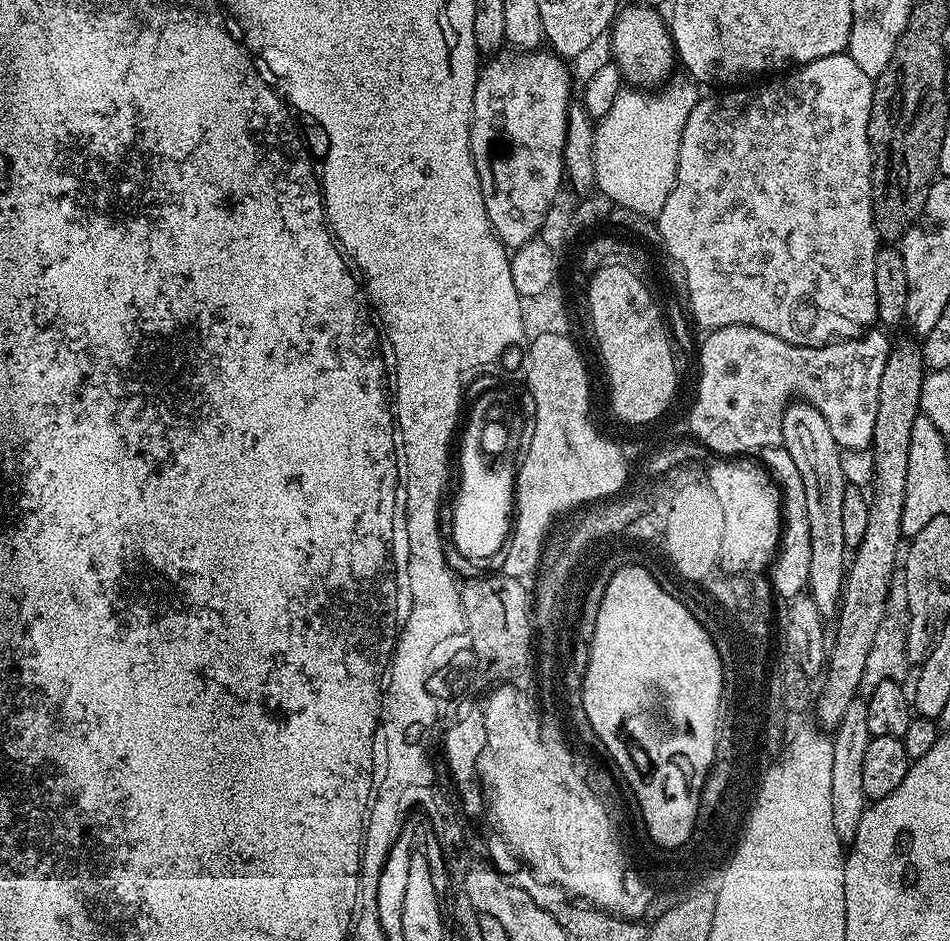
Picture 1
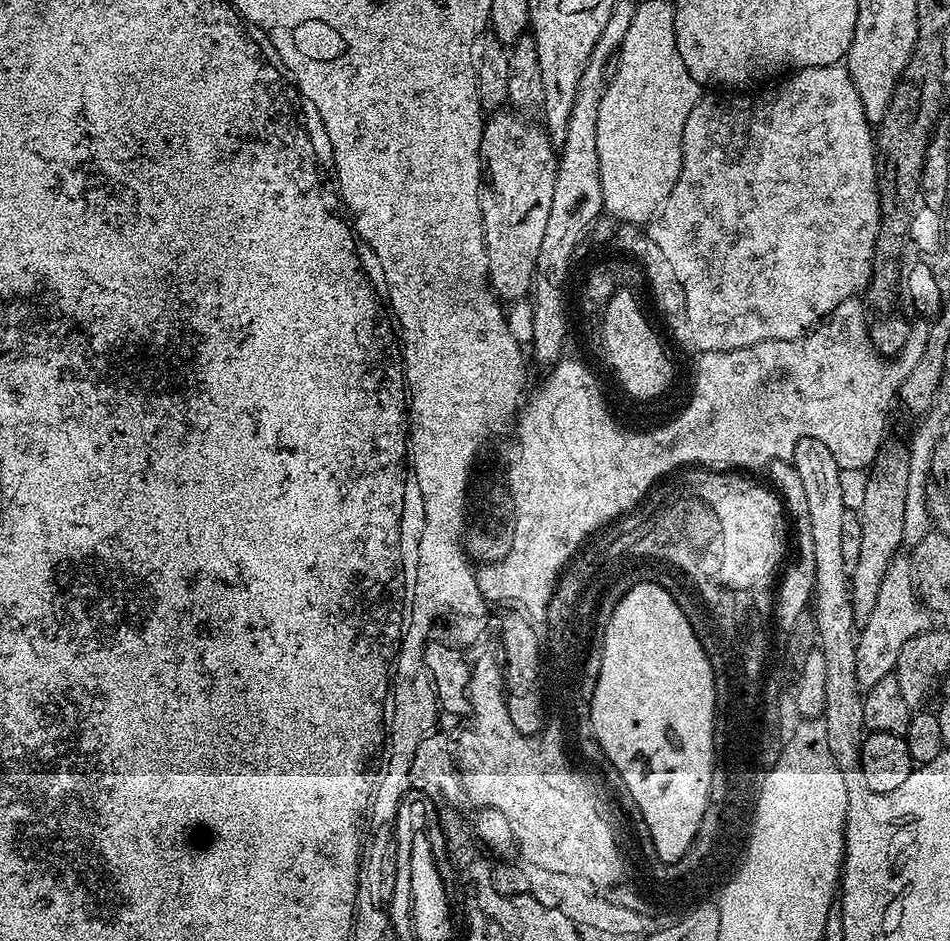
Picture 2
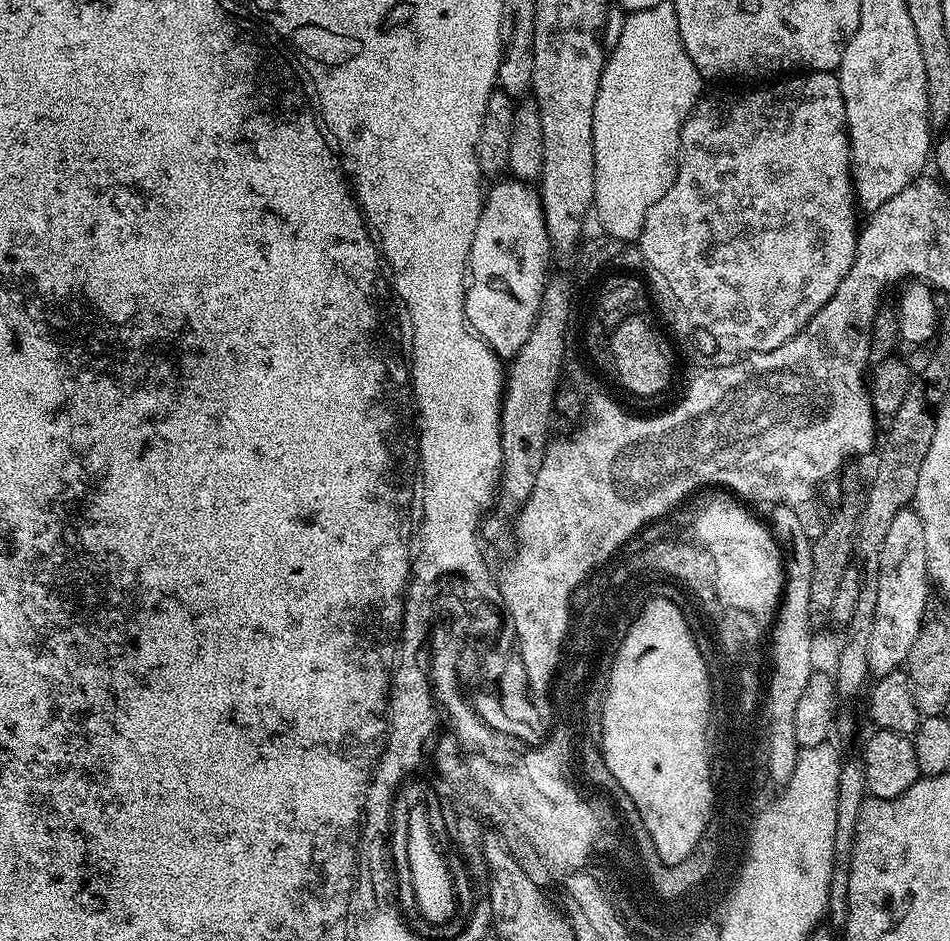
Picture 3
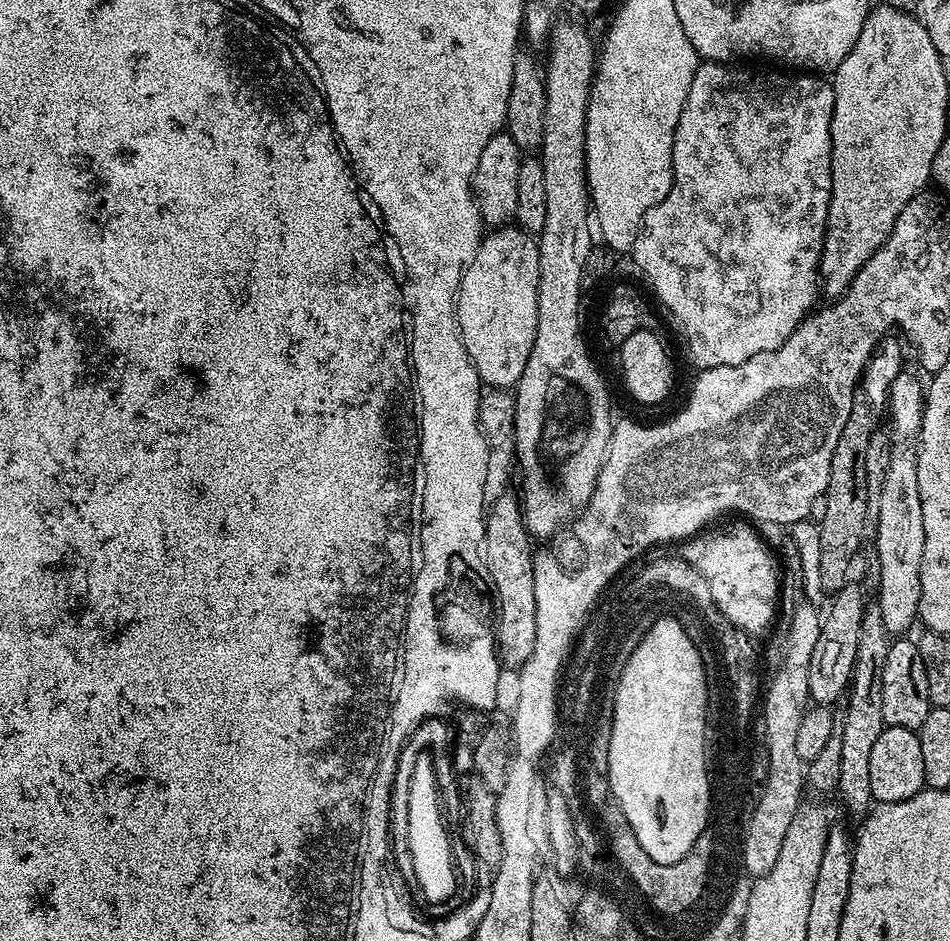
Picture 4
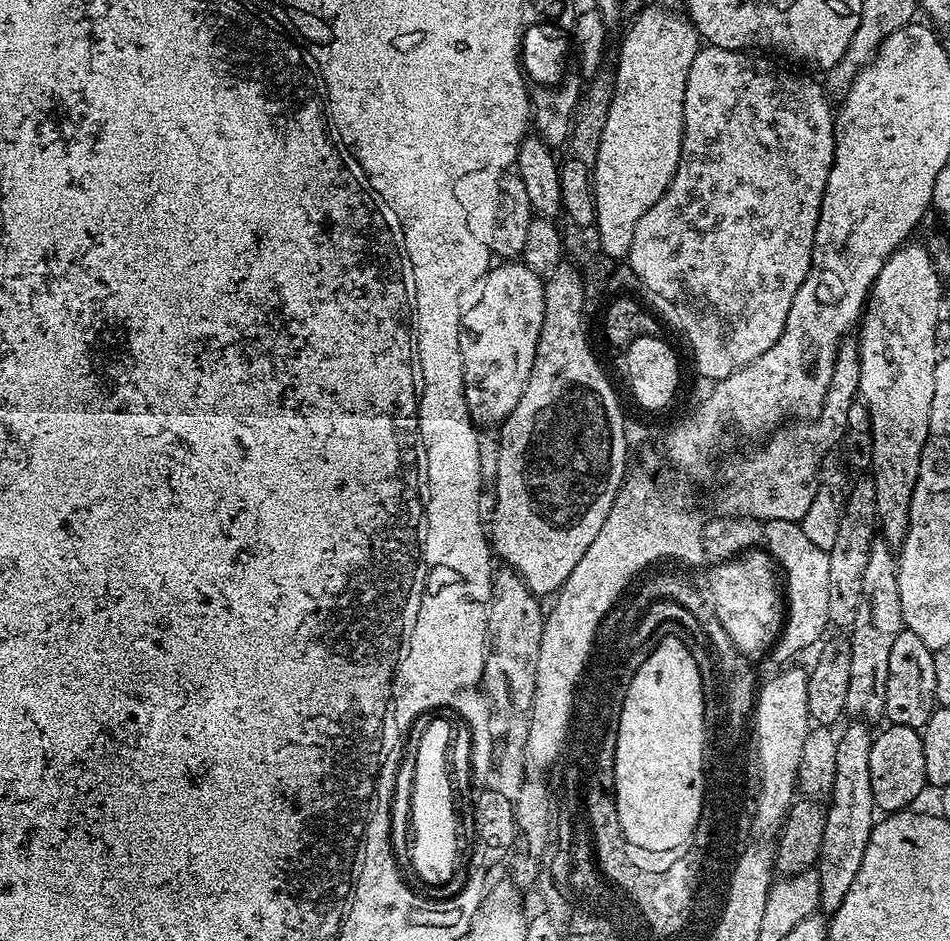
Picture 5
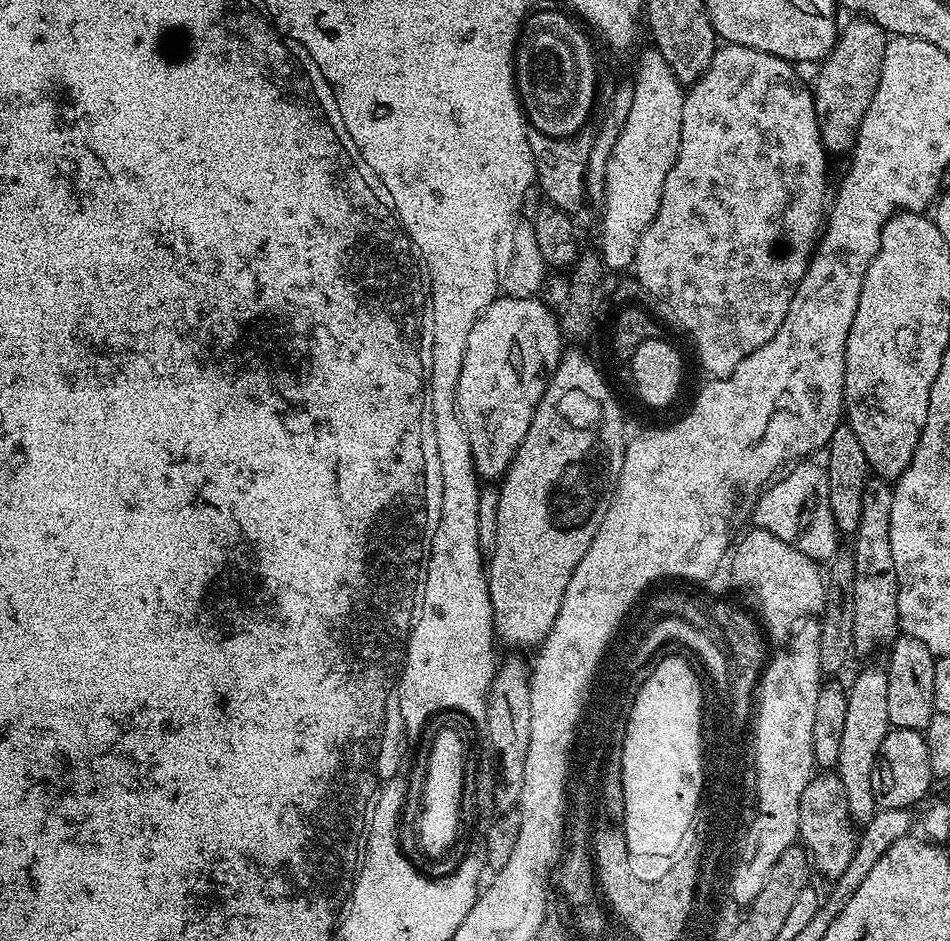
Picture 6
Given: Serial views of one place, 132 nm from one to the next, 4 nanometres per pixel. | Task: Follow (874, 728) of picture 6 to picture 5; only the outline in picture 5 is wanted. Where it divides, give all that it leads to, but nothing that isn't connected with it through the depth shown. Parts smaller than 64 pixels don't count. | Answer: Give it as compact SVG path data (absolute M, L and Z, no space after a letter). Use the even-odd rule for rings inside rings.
M867 723L852 724L838 736L838 755L836 773L834 774L834 790L826 804L826 830L822 834L822 846L818 861L820 877L819 911L831 914L842 906L842 898L846 898L850 885L858 875L858 866L862 866L862 858L866 855L866 846L870 842L870 834L874 823L877 806L874 794L870 790L870 746L873 729Z

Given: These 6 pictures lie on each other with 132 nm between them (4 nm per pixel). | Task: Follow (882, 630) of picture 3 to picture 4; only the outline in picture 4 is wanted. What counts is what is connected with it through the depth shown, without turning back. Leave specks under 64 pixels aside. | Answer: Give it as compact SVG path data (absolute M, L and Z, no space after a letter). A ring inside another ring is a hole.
M903 370L894 379L888 390L887 415L892 415L892 449L890 450L890 466L886 466L886 478L880 487L878 514L874 518L876 524L876 560L880 569L880 587L878 589L878 607L882 614L882 622L886 622L889 634L904 634L908 627L917 623L920 615L920 571L922 570L922 546L924 531L922 530L922 498L918 498L918 458L916 442L920 439L922 414L924 413L925 385L909 370Z

